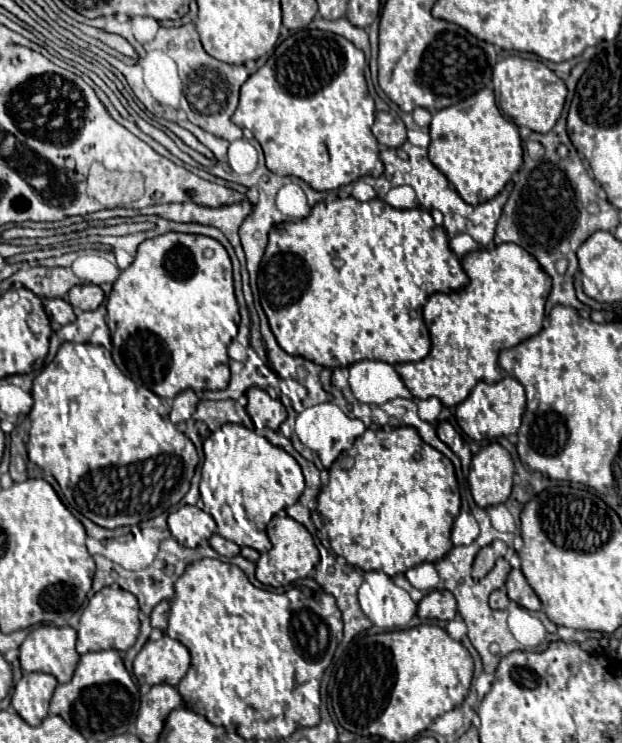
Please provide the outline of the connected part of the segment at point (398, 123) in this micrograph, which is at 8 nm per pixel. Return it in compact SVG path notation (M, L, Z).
M377 113L375 123L373 123L373 135L381 145L387 147L401 147L407 141L407 129L401 117L391 115L391 113Z

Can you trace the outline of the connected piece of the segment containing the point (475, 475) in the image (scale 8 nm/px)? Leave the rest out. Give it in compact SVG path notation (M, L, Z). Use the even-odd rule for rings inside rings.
M499 443L485 445L477 455L473 455L471 473L469 473L467 481L469 481L469 489L471 489L473 499L481 509L505 503L511 495L511 489L513 489L513 461L511 461L509 451L503 449Z

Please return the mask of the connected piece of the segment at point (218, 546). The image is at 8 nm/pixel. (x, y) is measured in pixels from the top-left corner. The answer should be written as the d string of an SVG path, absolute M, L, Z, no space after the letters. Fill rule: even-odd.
M213 535L213 537L209 539L209 543L211 543L211 547L213 547L219 555L223 555L223 557L227 557L227 559L239 555L239 551L241 551L237 543L227 541L227 539L223 539L221 535Z

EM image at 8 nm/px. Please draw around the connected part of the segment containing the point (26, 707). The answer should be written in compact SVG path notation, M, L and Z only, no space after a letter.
M23 673L15 685L11 705L29 725L39 725L49 713L49 699L57 687L57 679L47 673Z

